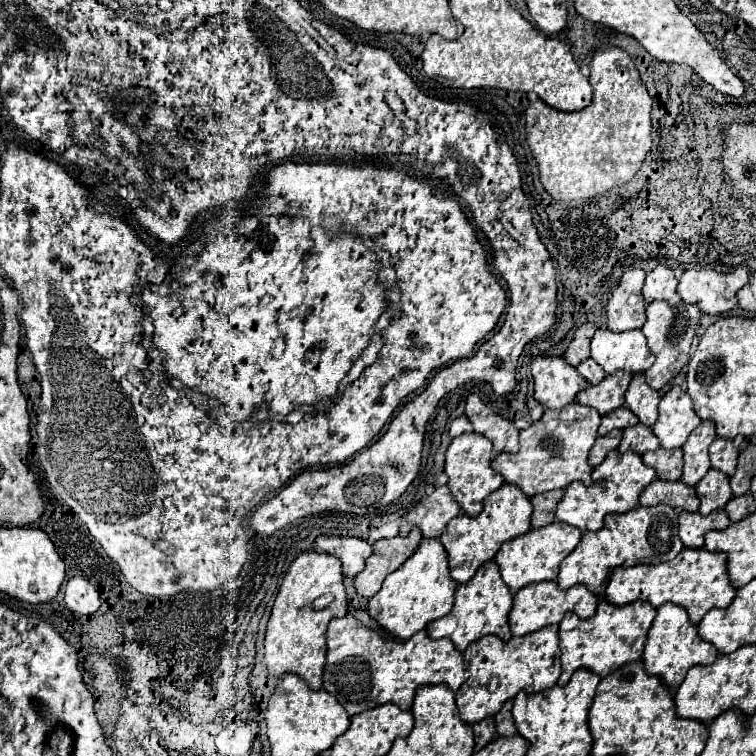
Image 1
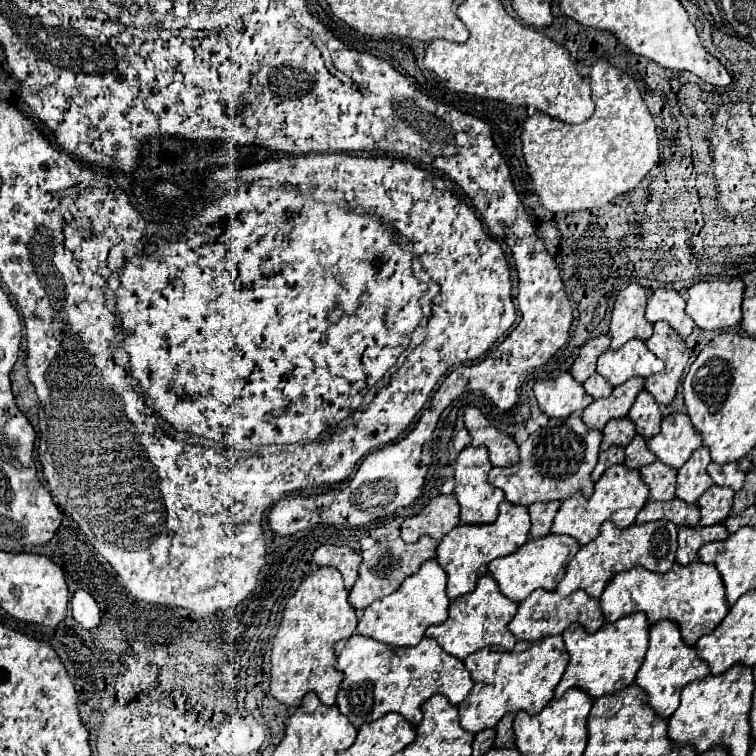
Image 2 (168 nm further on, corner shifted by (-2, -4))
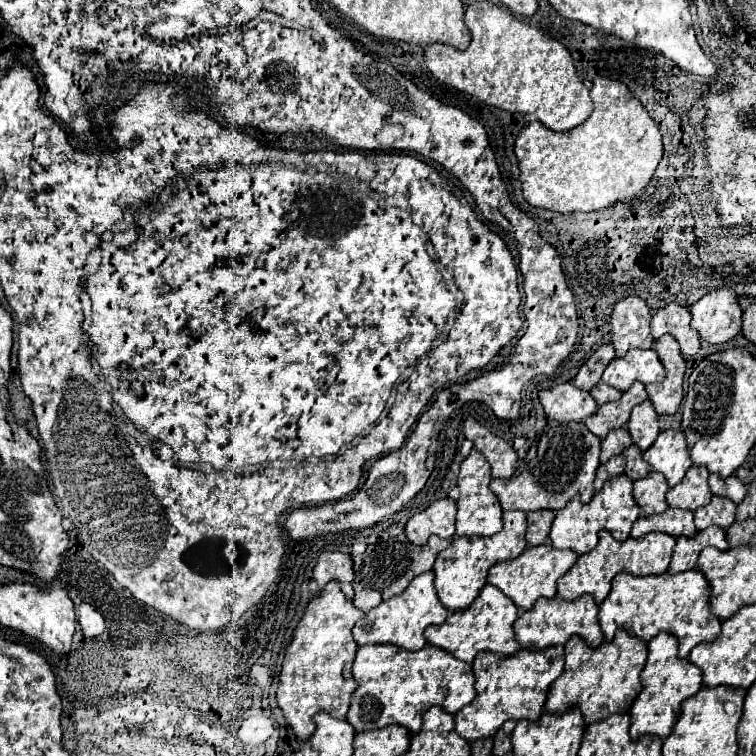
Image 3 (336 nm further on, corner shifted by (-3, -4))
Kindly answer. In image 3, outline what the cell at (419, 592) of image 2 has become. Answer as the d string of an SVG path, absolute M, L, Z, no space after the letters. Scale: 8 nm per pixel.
M425 572L419 578L415 578L409 588L379 606L375 606L371 612L367 612L353 628L353 638L359 646L363 644L395 644L405 650L421 650L427 640L423 636L423 630L431 624L443 624L449 616L449 610L439 602L435 588L433 588L433 572Z

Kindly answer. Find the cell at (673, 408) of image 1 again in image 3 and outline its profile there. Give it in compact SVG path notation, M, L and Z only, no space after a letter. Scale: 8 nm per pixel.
M681 430L661 432L655 444L643 452L643 460L651 466L653 472L663 474L671 488L677 486L685 476L685 470L691 466L685 434Z

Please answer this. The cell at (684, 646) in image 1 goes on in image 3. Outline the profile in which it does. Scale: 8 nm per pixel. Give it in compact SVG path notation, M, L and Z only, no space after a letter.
M661 632L659 636L655 636L649 642L649 656L647 656L647 664L641 672L641 682L643 682L643 690L637 696L637 700L633 702L631 712L629 712L631 714L629 734L631 734L633 742L637 742L637 738L641 738L643 734L667 738L681 714L683 700L697 694L703 686L701 670L697 666L693 666L689 660L677 658L677 638L667 632Z

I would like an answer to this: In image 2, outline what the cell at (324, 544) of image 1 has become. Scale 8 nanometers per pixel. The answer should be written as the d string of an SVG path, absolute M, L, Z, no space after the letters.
M324 544L318 546L314 552L314 564L316 566L334 566L340 570L346 588L350 590L354 582L358 580L358 568L362 564L362 556L346 546L332 546Z

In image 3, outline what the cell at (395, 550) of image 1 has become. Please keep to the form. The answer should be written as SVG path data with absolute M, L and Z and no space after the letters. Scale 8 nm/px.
M405 534L393 536L389 540L381 540L377 544L369 544L363 554L353 558L353 562L355 562L355 566L353 566L353 570L355 570L355 580L353 580L355 598L353 598L353 604L359 610L369 612L377 604L401 594L411 584L411 580L415 576L433 568L433 562L435 562L437 554L441 550L445 550L447 546L449 546L449 540L443 540L439 536L431 536L425 546L415 546L407 540Z

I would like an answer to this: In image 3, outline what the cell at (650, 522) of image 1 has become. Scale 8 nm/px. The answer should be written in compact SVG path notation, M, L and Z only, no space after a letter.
M603 530L599 532L599 544L591 552L579 556L573 568L557 580L557 596L563 600L575 600L583 594L591 594L595 602L601 604L607 598L611 590L611 580L617 572L627 572L633 576L657 576L667 572L673 556L673 546L675 538L665 532L653 532L643 538L629 538L627 542L617 542L607 530Z

